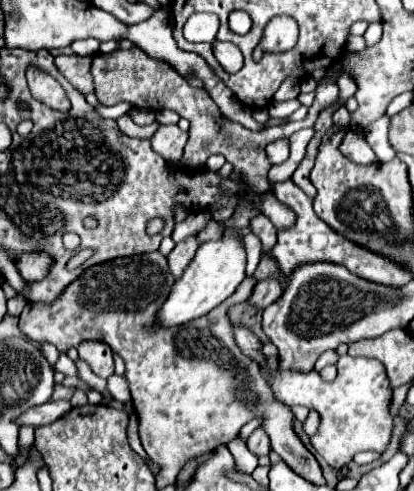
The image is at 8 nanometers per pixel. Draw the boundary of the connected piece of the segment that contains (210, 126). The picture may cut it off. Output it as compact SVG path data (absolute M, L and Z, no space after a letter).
M139 47L117 49L113 53L95 53L93 61L91 61L91 73L93 73L95 95L97 95L99 103L103 103L103 105L117 105L117 103L127 101L133 105L133 109L145 109L145 111L171 109L171 111L179 113L181 117L187 117L191 121L191 129L189 129L189 145L183 151L181 165L187 169L203 167L209 155L221 153L233 165L235 173L241 173L243 183L249 185L257 195L267 191L267 171L271 165L267 161L265 147L271 141L291 137L299 129L313 127L319 111L339 99L337 83L333 83L333 81L323 83L315 89L317 97L315 97L313 105L309 107L309 115L303 121L283 121L279 125L273 125L273 127L267 127L267 129L255 133L255 131L245 129L243 125L237 125L237 123L221 117L221 111L217 109L217 105L211 101L211 97L205 91L189 87L189 83L169 63L149 57Z

